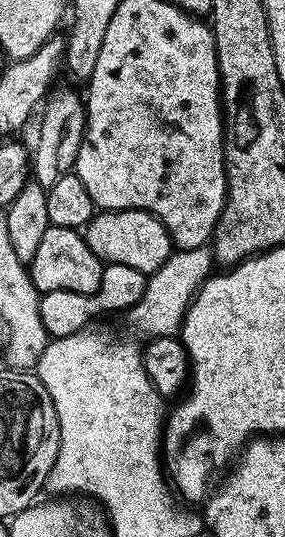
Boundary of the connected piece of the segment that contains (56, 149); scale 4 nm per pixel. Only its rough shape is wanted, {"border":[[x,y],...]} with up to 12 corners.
{"border":[[54,88],[39,113],[31,177],[46,191],[74,172],[82,94]]}

